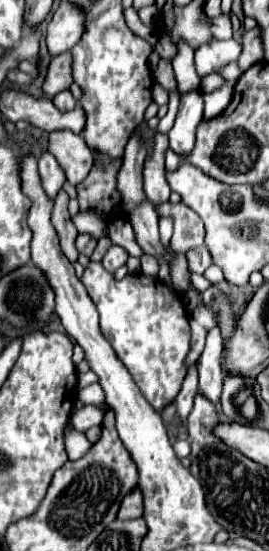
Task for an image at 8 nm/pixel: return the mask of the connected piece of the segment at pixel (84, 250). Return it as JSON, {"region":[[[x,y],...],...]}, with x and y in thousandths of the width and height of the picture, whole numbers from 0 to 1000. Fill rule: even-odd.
{"region":[[[320,423],[290,426],[290,434],[283,434],[283,448],[290,448],[290,456],[297,456],[305,463],[327,463],[327,466],[342,463],[357,441],[364,441],[364,437],[357,437],[342,426],[320,426]]]}

